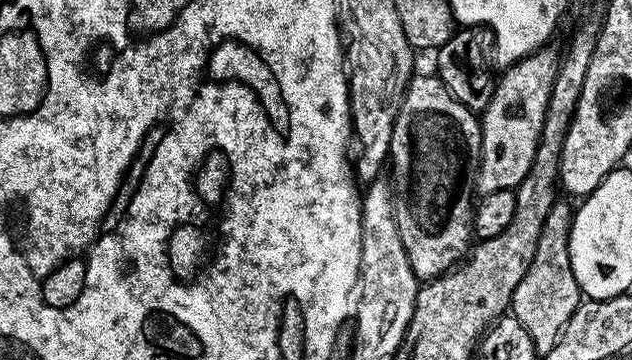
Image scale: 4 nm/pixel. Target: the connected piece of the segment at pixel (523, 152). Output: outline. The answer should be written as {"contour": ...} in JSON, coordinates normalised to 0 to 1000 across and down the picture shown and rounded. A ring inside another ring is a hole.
{"contour":[[[870,128],[858,131],[788,211],[780,269],[761,311],[761,436],[758,481],[752,492],[752,528],[758,542],[820,519],[831,481],[837,481],[837,458],[843,458],[843,431],[850,425],[862,347],[862,308],[869,303],[869,264],[875,258],[875,225],[884,189],[886,156],[872,139]]]}

